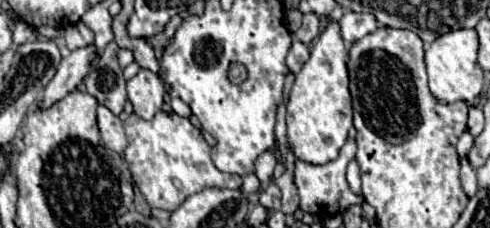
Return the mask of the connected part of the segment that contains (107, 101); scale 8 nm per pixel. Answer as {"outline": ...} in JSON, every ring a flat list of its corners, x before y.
{"outline":[[109,42,91,72,85,76,87,92,115,116,121,114,127,100,127,80,123,78,123,70,117,64,117,50,117,44]]}

